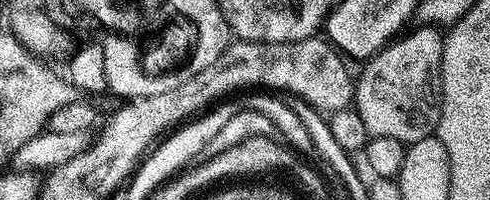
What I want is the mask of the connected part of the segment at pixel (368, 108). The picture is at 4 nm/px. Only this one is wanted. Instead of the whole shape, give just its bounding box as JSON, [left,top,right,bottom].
[356,25,444,145]

